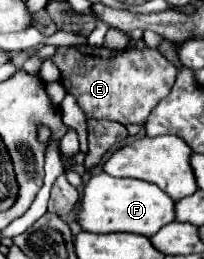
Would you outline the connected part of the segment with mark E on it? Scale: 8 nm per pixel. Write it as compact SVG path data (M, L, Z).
M61 46L51 60L61 70L65 90L77 98L87 118L107 118L119 124L145 124L153 108L171 92L177 76L177 68L157 50Z

